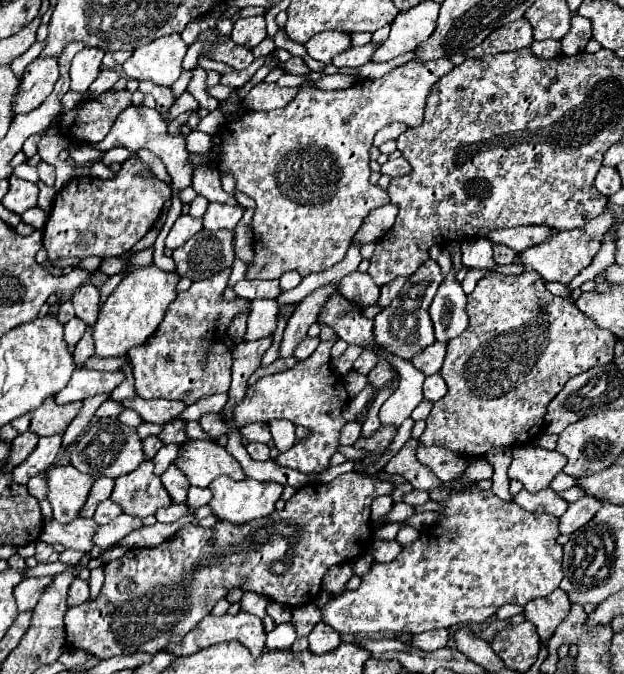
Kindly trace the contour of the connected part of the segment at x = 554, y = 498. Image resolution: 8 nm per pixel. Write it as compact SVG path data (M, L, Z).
M521 490L515 498L515 504L519 504L525 512L531 514L551 514L551 516L563 516L569 508L569 502L563 500L557 492L549 490L541 490L539 494L529 494L527 490Z

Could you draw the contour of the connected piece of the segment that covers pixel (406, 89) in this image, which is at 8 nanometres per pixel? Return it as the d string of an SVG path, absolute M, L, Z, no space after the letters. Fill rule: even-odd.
M291 56L284 66L289 74L305 76L303 84L297 88L297 96L287 106L271 112L245 110L243 114L227 118L223 128L211 138L210 152L205 156L189 154L194 169L204 164L217 164L225 174L233 174L237 190L251 196L257 204L253 214L255 260L247 268L245 278L273 280L281 278L287 270L299 270L301 276L307 276L343 260L363 218L373 208L389 202L389 194L369 182L369 150L375 134L391 122L419 126L423 122L425 98L431 86L453 68L453 62L449 58L407 62L383 78L361 80L347 90L319 90L313 86L313 80L307 78L311 70L301 57Z

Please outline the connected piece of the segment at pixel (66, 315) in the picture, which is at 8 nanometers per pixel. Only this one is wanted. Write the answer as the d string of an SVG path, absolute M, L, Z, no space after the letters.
M70 300L62 301L61 303L63 304L60 304L57 318L60 323L65 325L71 318L75 317L75 311Z

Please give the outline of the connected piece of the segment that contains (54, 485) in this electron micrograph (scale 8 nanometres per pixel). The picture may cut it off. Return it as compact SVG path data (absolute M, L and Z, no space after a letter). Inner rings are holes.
M55 466L47 472L49 480L49 502L53 506L53 518L61 524L67 524L79 518L81 508L87 502L91 492L93 478L89 474L81 474L77 468Z

